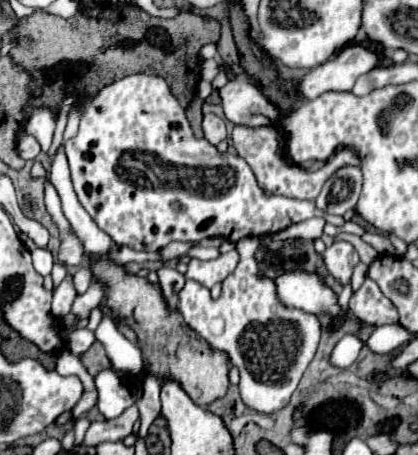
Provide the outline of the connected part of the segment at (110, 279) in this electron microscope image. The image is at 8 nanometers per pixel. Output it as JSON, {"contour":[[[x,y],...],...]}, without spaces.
{"contour":[[[106,259],[92,263],[92,267],[96,277],[108,285],[108,307],[114,309],[118,317],[124,317],[130,327],[134,327],[140,349],[144,353],[144,363],[158,379],[166,375],[174,377],[190,395],[190,399],[202,407],[226,395],[230,385],[230,359],[226,353],[210,349],[210,345],[206,345],[206,341],[202,341],[202,337],[198,337],[198,333],[194,333],[182,321],[180,313],[170,313],[170,309],[166,309],[166,301],[162,301],[162,289],[158,283],[150,283],[136,275],[126,275],[124,267],[118,267]]]}

